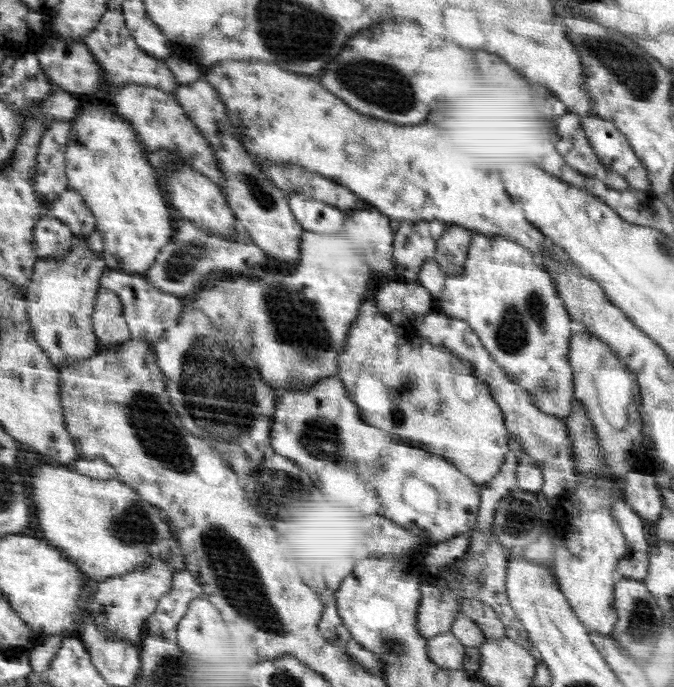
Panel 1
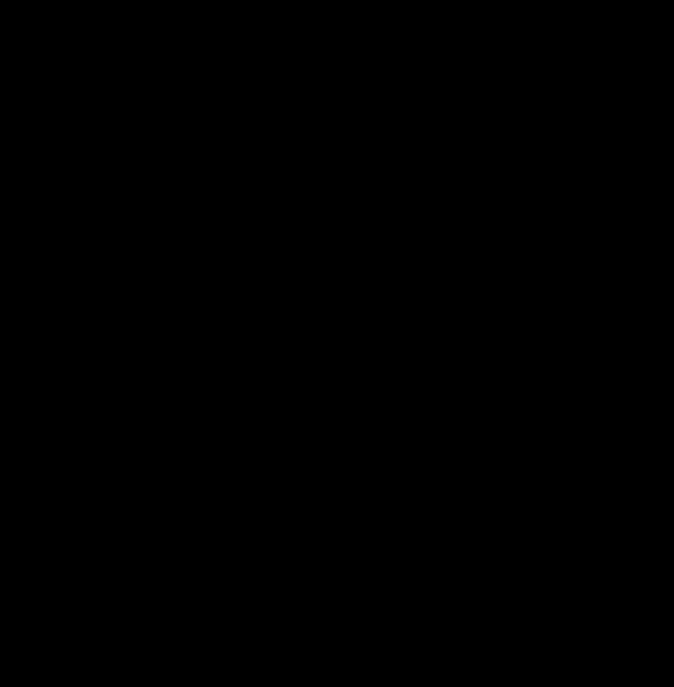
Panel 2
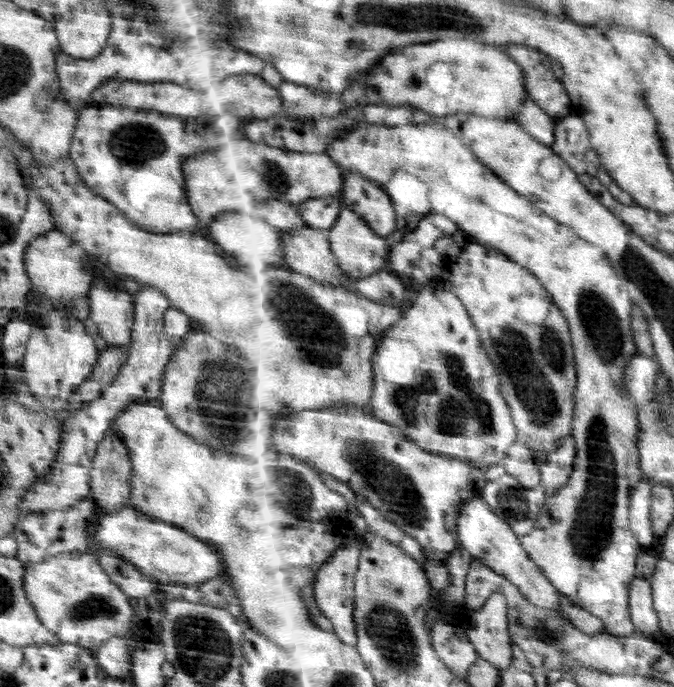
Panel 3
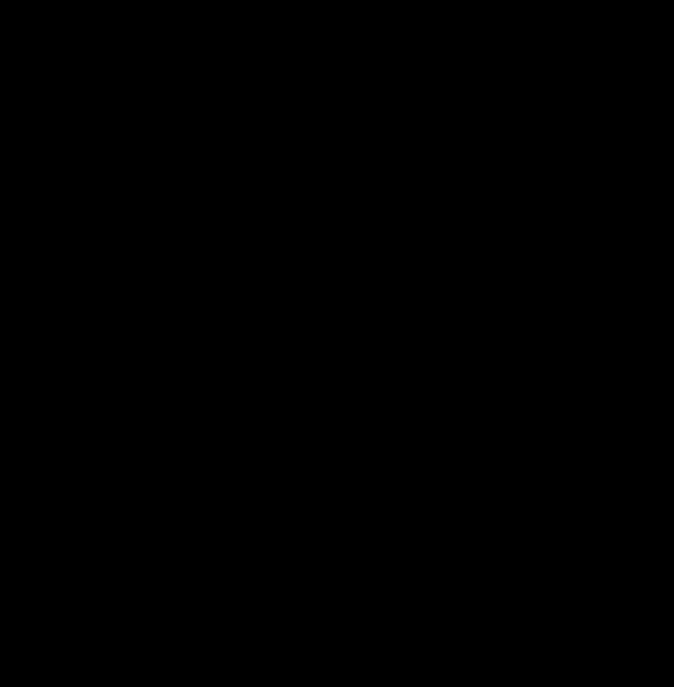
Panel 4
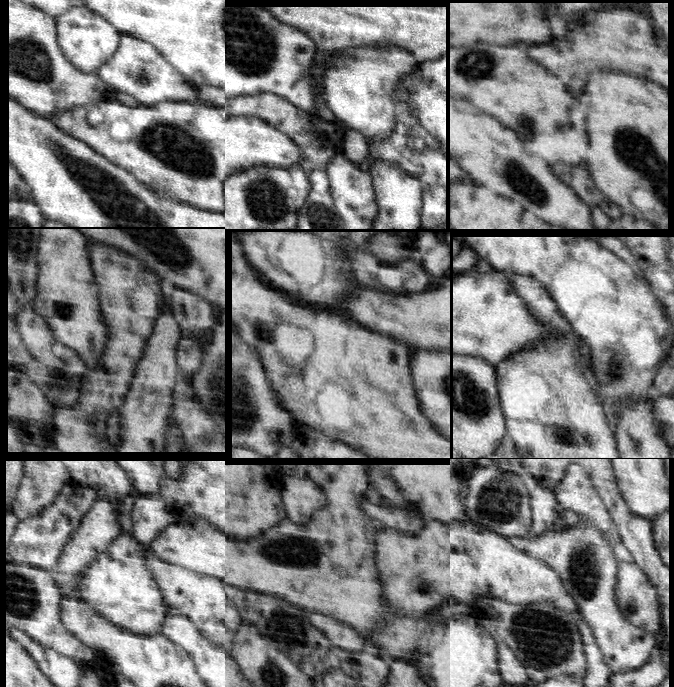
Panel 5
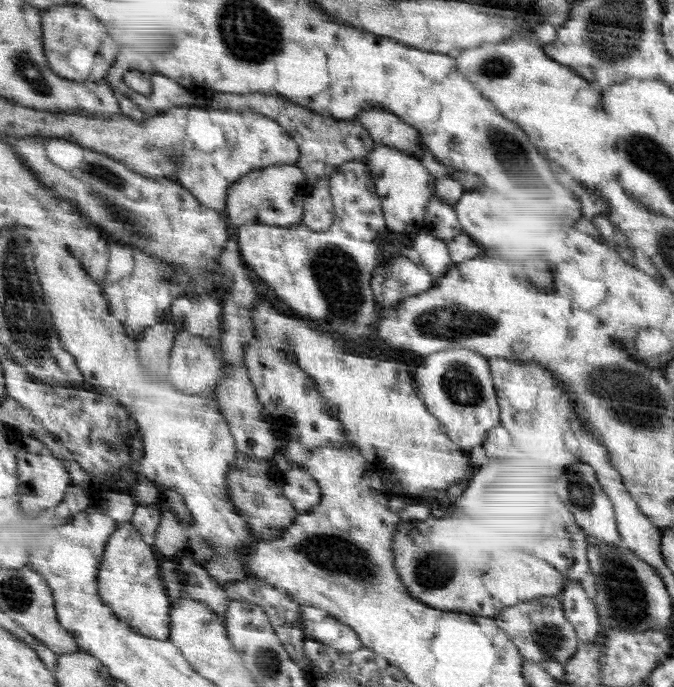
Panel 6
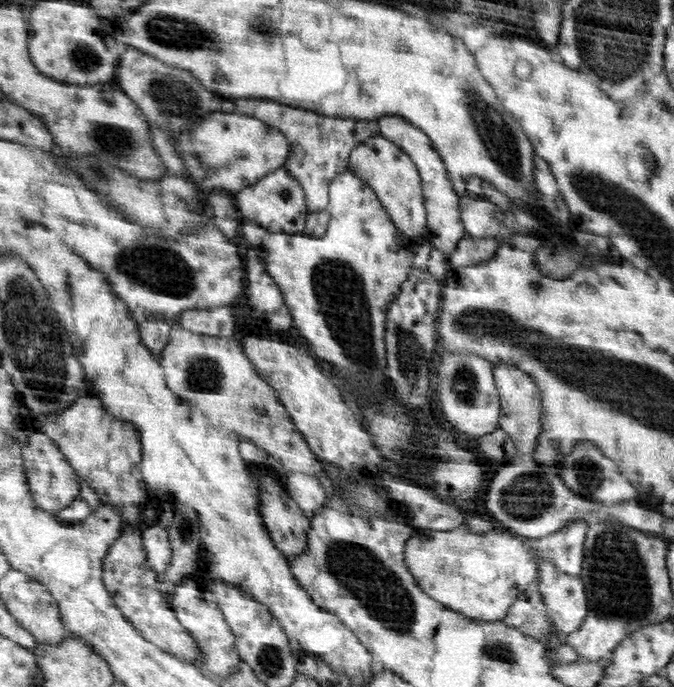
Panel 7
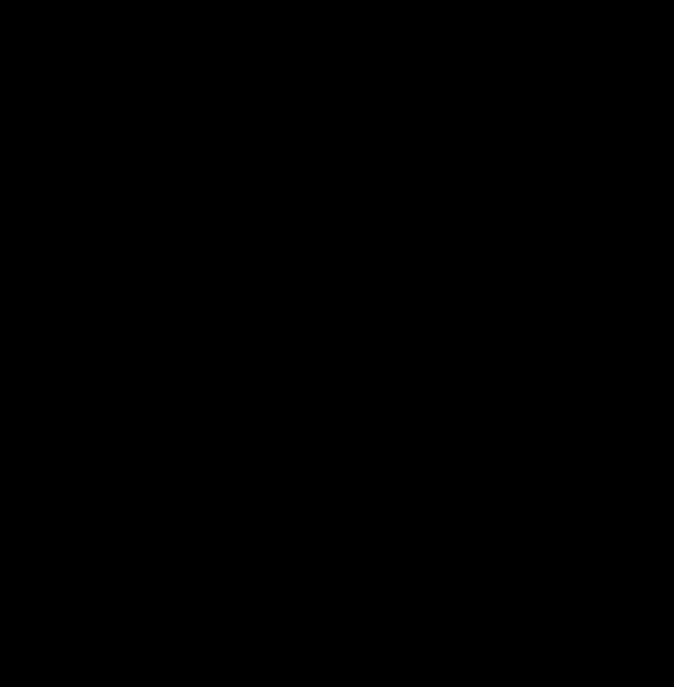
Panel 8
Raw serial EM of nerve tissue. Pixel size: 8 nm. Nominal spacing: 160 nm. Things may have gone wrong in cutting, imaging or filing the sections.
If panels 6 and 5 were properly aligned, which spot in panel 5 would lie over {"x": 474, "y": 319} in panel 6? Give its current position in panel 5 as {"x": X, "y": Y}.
{"x": 478, "y": 326}

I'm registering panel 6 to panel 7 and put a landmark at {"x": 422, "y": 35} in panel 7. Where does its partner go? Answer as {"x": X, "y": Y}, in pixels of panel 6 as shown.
{"x": 418, "y": 43}

